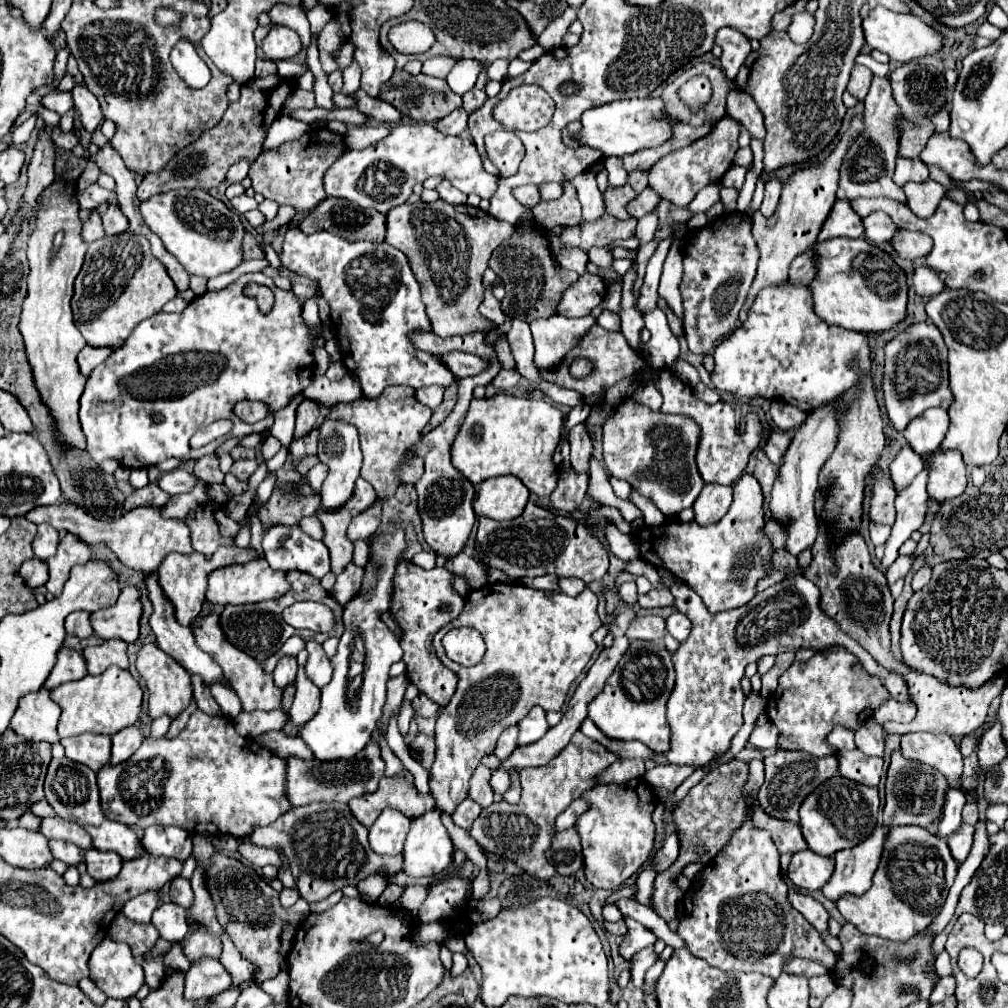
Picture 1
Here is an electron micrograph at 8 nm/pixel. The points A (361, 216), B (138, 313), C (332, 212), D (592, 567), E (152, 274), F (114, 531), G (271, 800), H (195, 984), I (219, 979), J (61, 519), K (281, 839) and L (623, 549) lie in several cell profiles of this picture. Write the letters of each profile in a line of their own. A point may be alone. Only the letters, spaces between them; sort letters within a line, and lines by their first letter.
A C
B E
D
F J
G
H I
K
L

